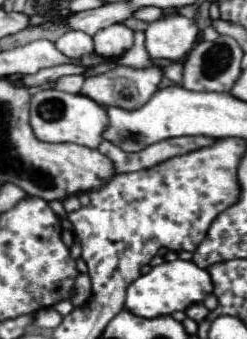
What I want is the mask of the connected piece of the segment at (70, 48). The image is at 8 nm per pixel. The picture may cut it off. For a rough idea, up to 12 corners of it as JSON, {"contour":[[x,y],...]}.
{"contour":[[67,31],[55,47],[69,59],[93,53],[93,39],[83,31]]}

